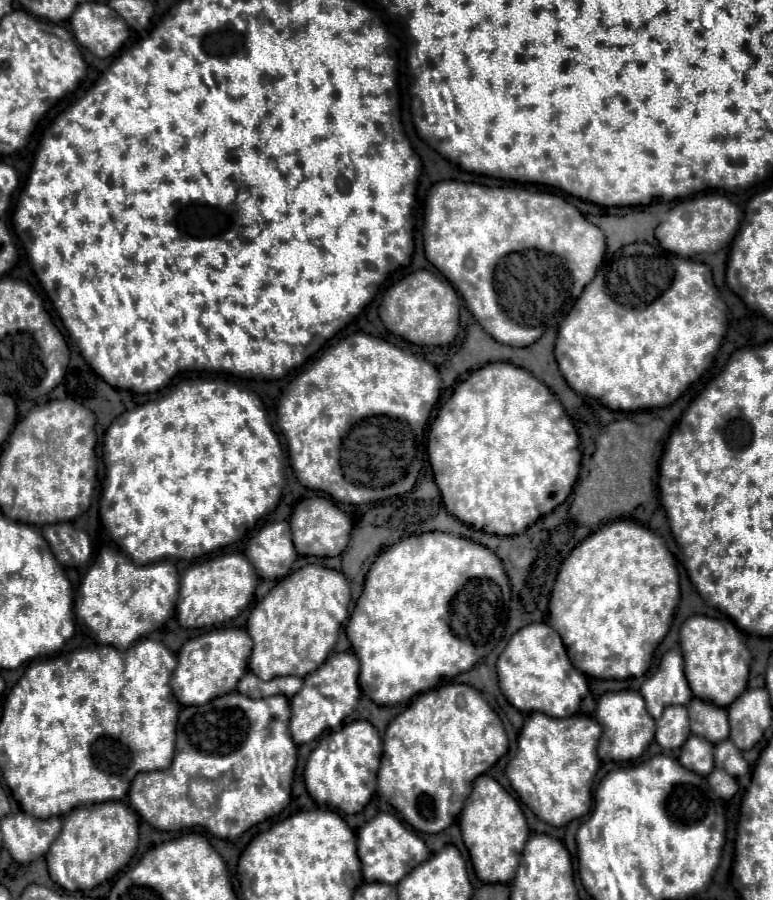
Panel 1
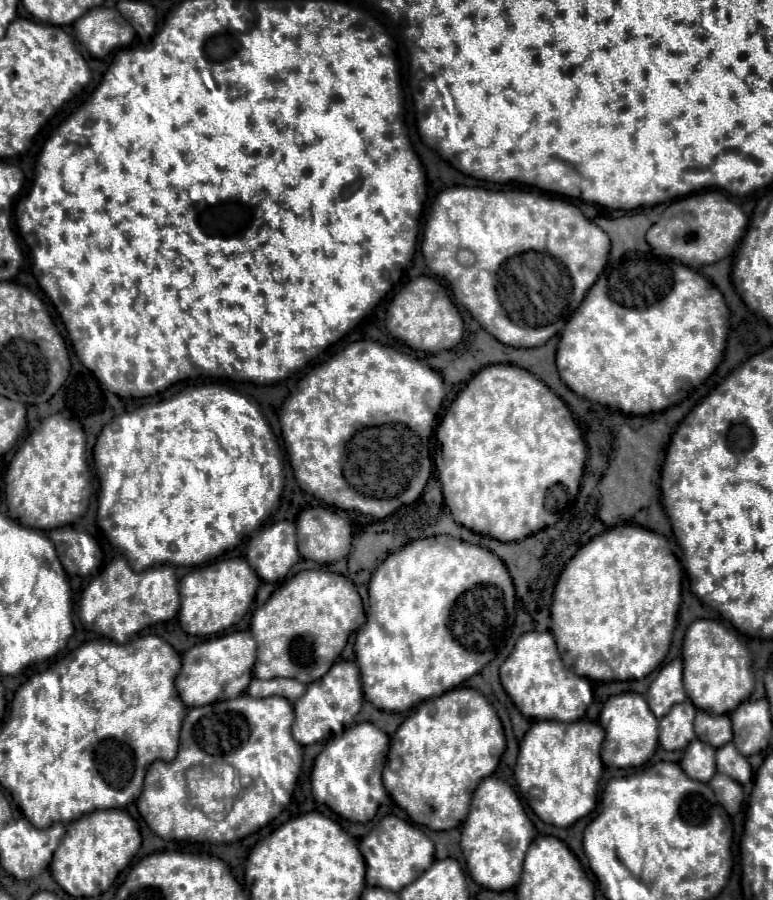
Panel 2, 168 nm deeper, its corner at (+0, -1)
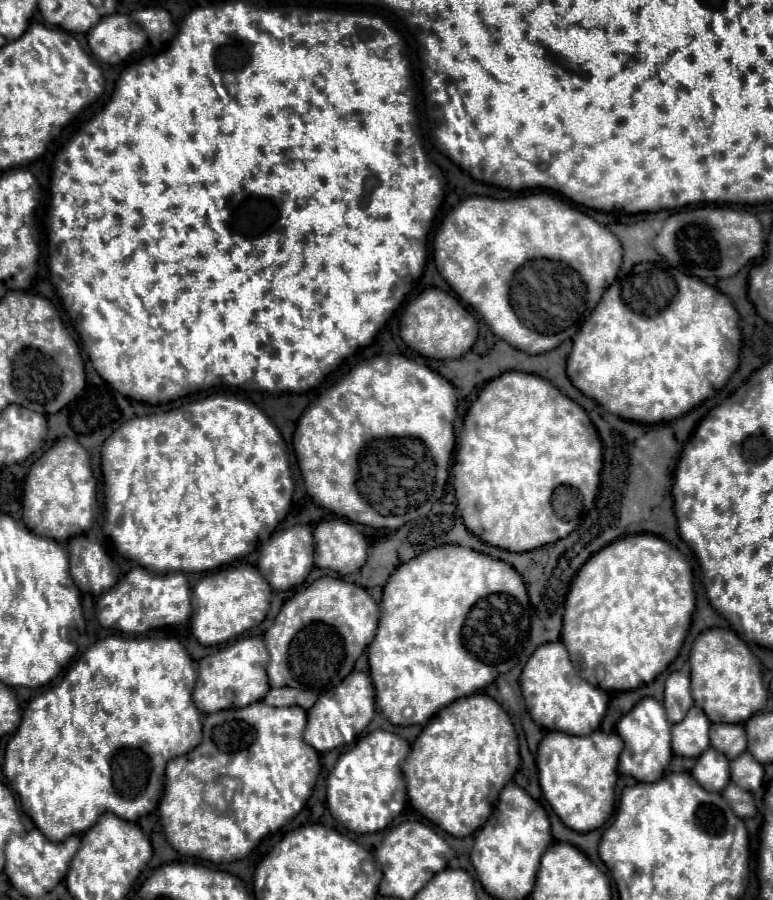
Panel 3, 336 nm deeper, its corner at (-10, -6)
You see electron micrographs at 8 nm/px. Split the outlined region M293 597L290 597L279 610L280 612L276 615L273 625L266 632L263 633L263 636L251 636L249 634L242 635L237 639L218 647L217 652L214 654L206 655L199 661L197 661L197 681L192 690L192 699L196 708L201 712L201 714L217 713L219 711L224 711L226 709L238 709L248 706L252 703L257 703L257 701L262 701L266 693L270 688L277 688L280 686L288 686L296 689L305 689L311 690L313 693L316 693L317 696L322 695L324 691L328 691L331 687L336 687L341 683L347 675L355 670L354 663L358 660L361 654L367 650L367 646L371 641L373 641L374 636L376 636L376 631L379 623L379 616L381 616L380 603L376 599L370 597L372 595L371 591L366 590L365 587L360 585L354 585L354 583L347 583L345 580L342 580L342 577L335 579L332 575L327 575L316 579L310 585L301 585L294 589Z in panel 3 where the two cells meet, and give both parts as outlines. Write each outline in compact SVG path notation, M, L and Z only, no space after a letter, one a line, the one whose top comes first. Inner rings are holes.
M331 574L316 579L313 583L310 583L310 585L301 585L301 587L297 587L297 589L294 589L293 594L293 597L290 597L290 599L282 605L279 610L280 612L276 615L276 619L274 619L273 625L264 632L262 636L269 653L269 663L267 664L268 682L271 688L288 686L296 689L311 690L313 693L316 693L317 696L320 696L331 687L336 687L351 671L355 670L355 661L367 650L368 644L371 643L374 636L376 636L379 616L381 616L380 603L378 603L377 599L376 603L374 603L374 599L370 597L370 595L372 595L371 591L366 590L365 587L354 585L354 583L347 583L345 580L342 580L342 577L335 579Z
M242 635L218 647L214 654L206 655L197 661L197 681L192 690L192 699L201 714L217 713L226 709L238 709L257 701L262 701L271 688L267 676L269 653L261 636Z

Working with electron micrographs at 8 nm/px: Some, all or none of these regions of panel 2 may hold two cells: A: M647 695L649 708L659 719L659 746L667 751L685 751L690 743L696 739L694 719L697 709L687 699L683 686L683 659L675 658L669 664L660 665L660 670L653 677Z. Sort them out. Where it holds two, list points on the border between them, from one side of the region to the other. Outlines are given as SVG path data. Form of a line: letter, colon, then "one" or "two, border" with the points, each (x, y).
A: two, border (686, 700), (676, 703), (664, 715), (658, 718)

